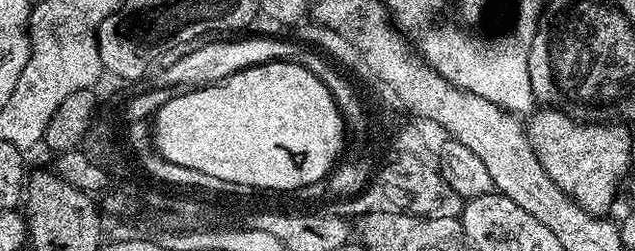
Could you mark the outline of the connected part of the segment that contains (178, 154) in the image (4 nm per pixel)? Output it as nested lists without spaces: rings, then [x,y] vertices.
[[[288,61],[243,68],[220,83],[182,90],[158,108],[152,120],[152,142],[162,158],[210,174],[219,181],[262,187],[265,191],[297,191],[326,178],[342,158],[347,128],[332,94],[303,65]]]

